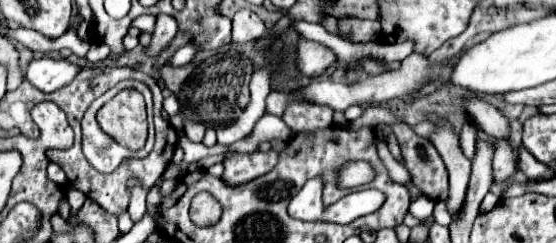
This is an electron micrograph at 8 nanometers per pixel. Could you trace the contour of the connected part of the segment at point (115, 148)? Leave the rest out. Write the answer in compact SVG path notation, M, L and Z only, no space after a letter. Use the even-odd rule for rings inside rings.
M123 80L123 82L119 82L119 84L115 84L111 90L107 90L101 98L97 98L93 104L91 104L91 108L85 112L83 116L83 142L81 142L81 148L83 148L83 154L85 154L85 158L91 162L91 166L93 168L97 168L99 172L111 172L113 168L117 168L119 164L121 164L121 160L131 160L131 158L145 158L152 150L155 142L155 127L153 122L153 97L151 90L143 84L143 82L137 82L137 80ZM123 88L135 88L135 90L139 90L143 96L145 96L145 103L147 108L147 121L148 121L148 136L145 143L145 147L143 150L139 150L139 152L131 152L131 150L127 150L127 148L123 148L123 146L119 146L117 142L115 142L109 135L107 135L99 126L96 116L97 112L99 112L99 108L107 102L107 100L111 100L117 92L121 92Z

